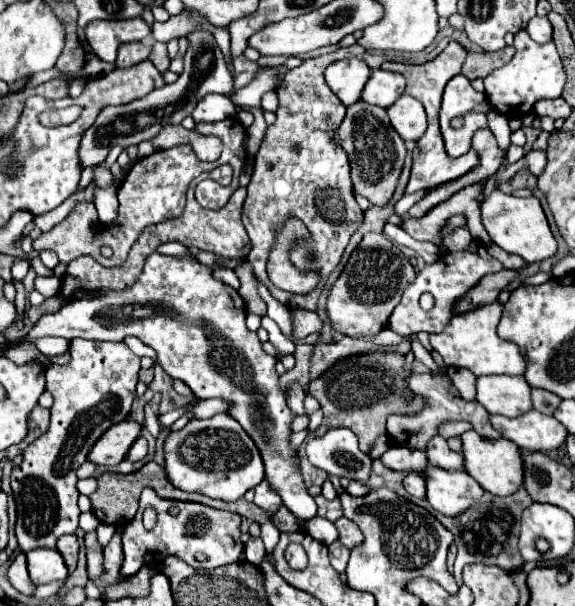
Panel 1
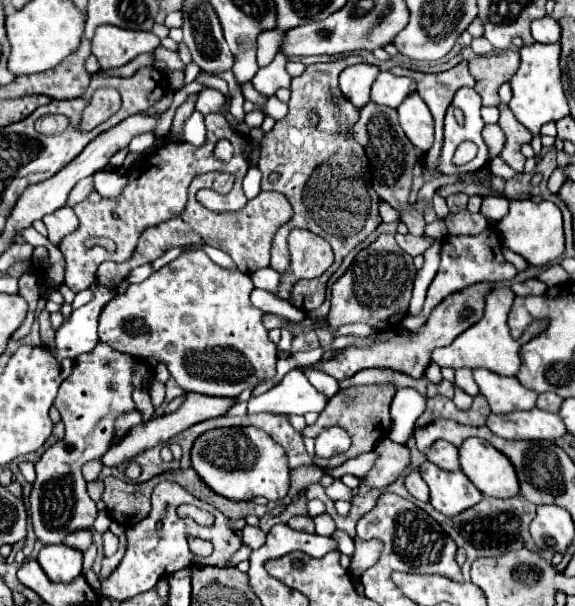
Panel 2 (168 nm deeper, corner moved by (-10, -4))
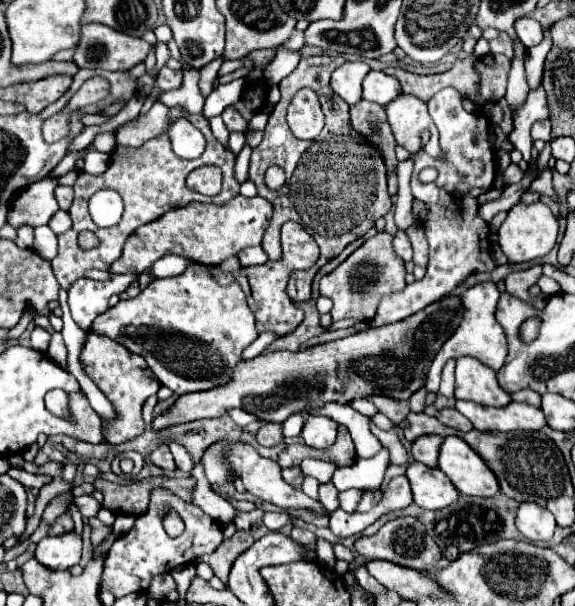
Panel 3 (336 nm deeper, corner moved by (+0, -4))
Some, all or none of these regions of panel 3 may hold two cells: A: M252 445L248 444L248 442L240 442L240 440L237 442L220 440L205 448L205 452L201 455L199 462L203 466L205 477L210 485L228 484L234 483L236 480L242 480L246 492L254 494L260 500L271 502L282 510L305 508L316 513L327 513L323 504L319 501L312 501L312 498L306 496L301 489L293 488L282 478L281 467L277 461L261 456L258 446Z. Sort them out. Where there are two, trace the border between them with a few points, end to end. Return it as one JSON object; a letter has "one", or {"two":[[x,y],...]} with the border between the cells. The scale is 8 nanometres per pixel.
{"A":"one"}

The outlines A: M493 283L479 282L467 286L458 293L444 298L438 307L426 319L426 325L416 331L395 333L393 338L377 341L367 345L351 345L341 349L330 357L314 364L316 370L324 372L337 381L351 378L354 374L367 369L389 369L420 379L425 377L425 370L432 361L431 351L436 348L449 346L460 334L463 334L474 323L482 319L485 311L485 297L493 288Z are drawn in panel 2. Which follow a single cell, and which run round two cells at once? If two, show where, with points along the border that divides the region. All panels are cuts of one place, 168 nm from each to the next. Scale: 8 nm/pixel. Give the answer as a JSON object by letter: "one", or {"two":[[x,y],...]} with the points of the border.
{"A":"one"}

